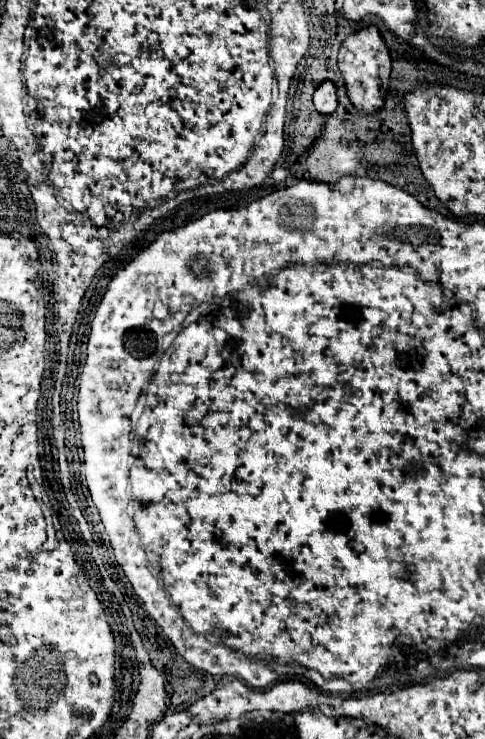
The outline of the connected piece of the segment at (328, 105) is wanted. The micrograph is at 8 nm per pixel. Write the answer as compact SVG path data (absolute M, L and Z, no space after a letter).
M324 81L318 85L314 93L314 107L324 115L336 111L338 99L336 99L336 85L332 81Z

